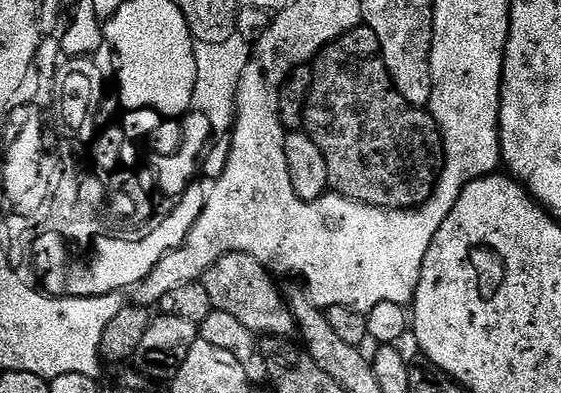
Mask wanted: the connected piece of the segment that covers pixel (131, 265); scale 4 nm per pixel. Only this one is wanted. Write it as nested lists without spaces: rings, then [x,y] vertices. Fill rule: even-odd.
[[[195,186],[193,189],[182,194],[182,206],[178,207],[178,212],[174,215],[163,217],[162,223],[159,223],[159,229],[156,233],[147,230],[143,239],[132,239],[126,243],[104,243],[104,253],[100,255],[100,263],[94,263],[94,267],[84,275],[76,276],[72,280],[70,298],[75,299],[78,295],[90,294],[90,291],[110,291],[110,287],[122,287],[122,283],[134,283],[134,279],[142,279],[150,267],[156,267],[161,261],[163,254],[183,243],[186,240],[186,234],[196,225],[204,206],[208,191],[204,186]]]

